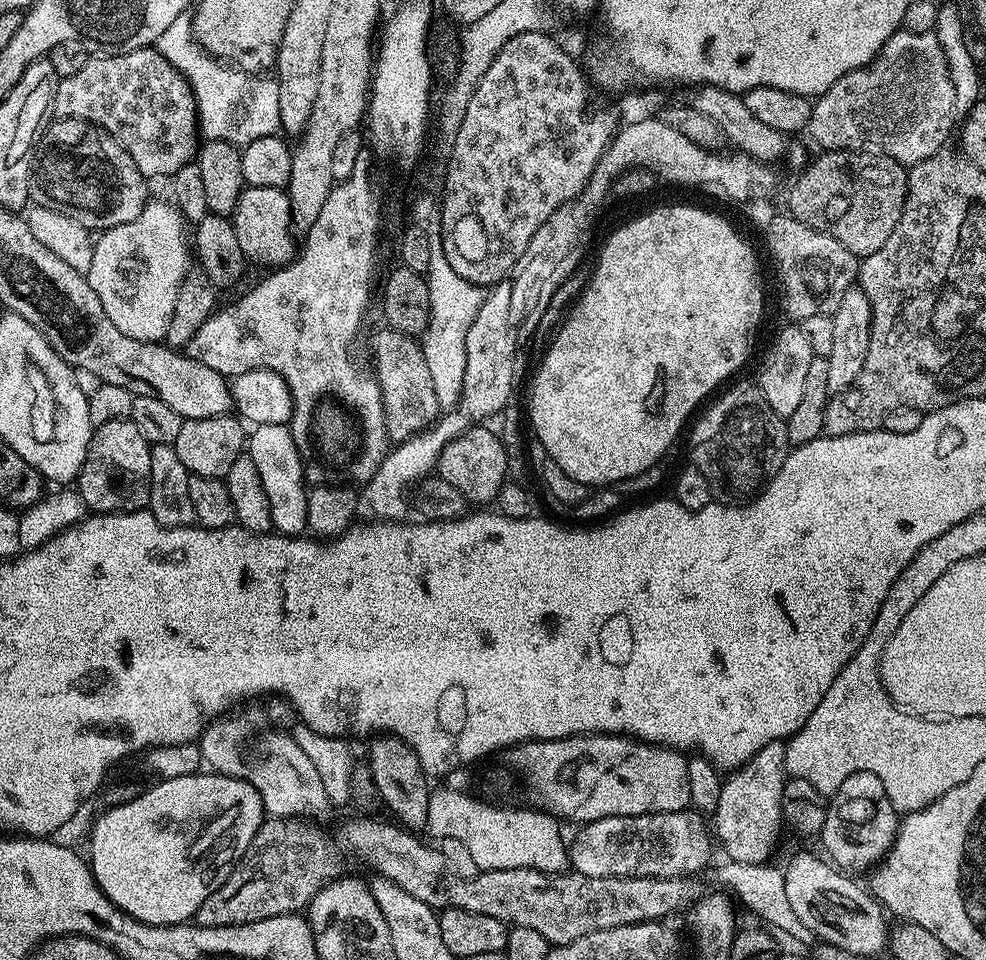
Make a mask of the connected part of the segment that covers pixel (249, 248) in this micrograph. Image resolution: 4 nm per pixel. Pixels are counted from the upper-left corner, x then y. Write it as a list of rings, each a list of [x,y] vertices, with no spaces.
[[[245,187],[230,219],[234,226],[234,234],[238,234],[238,244],[242,246],[245,257],[273,260],[273,265],[283,266],[297,255],[298,244],[292,241],[292,236],[294,237],[292,203],[284,188]]]

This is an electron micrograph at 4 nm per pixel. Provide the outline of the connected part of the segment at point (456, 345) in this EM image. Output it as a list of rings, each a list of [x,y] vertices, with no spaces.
[[[452,276],[448,280],[428,280],[428,301],[432,304],[432,311],[428,315],[428,327],[422,336],[422,347],[426,366],[430,366],[430,378],[434,378],[434,394],[438,394],[438,402],[441,409],[455,409],[461,398],[463,390],[463,376],[466,370],[466,338],[467,331],[470,330],[475,316],[480,310],[481,298],[470,298],[463,300],[460,292],[464,292],[464,287],[468,285],[460,276]]]

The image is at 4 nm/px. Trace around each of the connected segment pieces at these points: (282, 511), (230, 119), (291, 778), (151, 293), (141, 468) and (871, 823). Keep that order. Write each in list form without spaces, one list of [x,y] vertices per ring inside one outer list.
[[[288,424],[255,425],[246,440],[246,454],[254,462],[254,466],[258,466],[258,474],[262,477],[262,487],[266,489],[273,529],[285,535],[303,533],[308,526],[308,488],[304,479],[305,461],[300,459],[300,451],[292,437],[291,427]]]
[[[185,14],[174,18],[160,35],[158,50],[184,75],[196,95],[198,132],[204,140],[225,140],[237,146],[281,131],[278,110],[280,85],[272,78],[257,78],[239,68],[217,60],[196,38],[194,20]]]
[[[248,706],[217,716],[200,733],[198,747],[201,761],[217,774],[237,776],[255,785],[269,817],[316,818],[312,816],[329,809],[330,803],[318,772],[294,736],[283,727],[272,724],[263,707],[244,707]]]
[[[149,199],[148,203],[134,218],[125,224],[103,229],[95,237],[90,258],[90,270],[86,274],[94,294],[98,294],[98,302],[102,302],[102,310],[106,310],[106,318],[122,330],[130,338],[160,342],[168,335],[170,318],[174,314],[174,304],[178,302],[180,287],[190,271],[190,236],[184,233],[186,221],[177,205],[164,200]]]
[[[131,418],[111,420],[93,431],[92,441],[86,454],[86,462],[78,477],[78,491],[84,499],[85,509],[93,513],[135,512],[143,509],[150,501],[150,454],[152,444]]]
[[[869,771],[855,772],[840,783],[828,805],[820,842],[829,861],[848,872],[867,871],[878,864],[892,847],[900,821],[899,813],[882,786],[882,780]]]

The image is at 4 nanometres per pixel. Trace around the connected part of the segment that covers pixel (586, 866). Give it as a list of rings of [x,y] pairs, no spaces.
[[[695,810],[683,812],[655,812],[637,816],[607,816],[589,820],[570,844],[570,868],[590,878],[607,876],[657,876],[660,880],[667,876],[691,877],[691,872],[700,872],[712,856],[714,840],[710,828],[704,825],[705,817]]]

